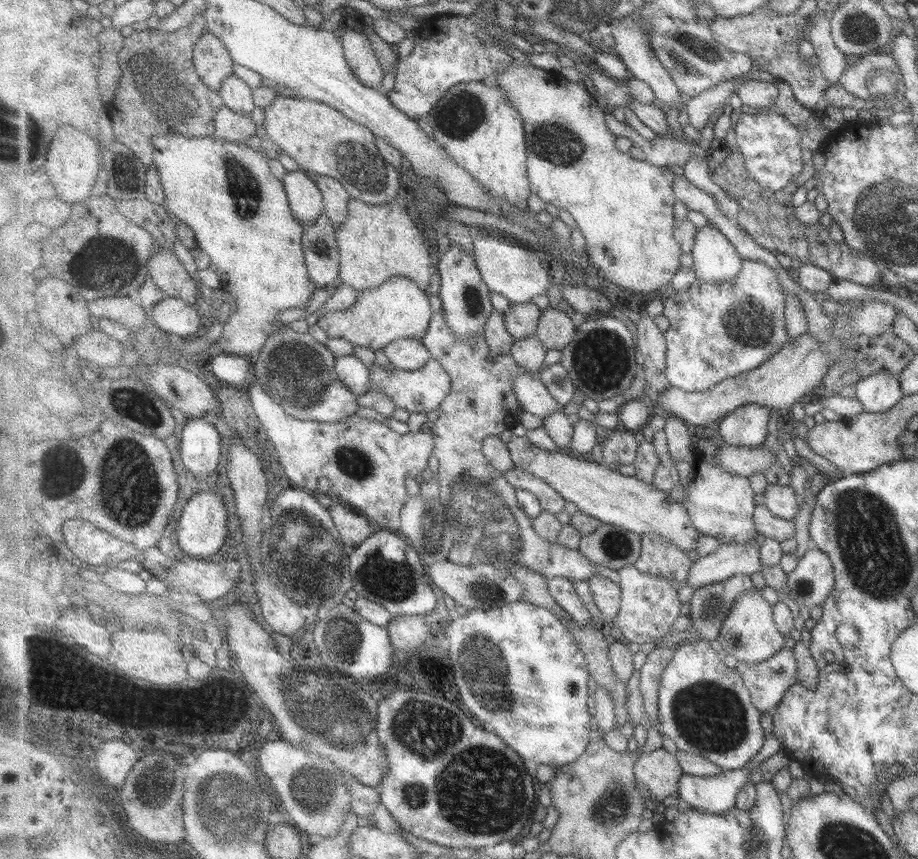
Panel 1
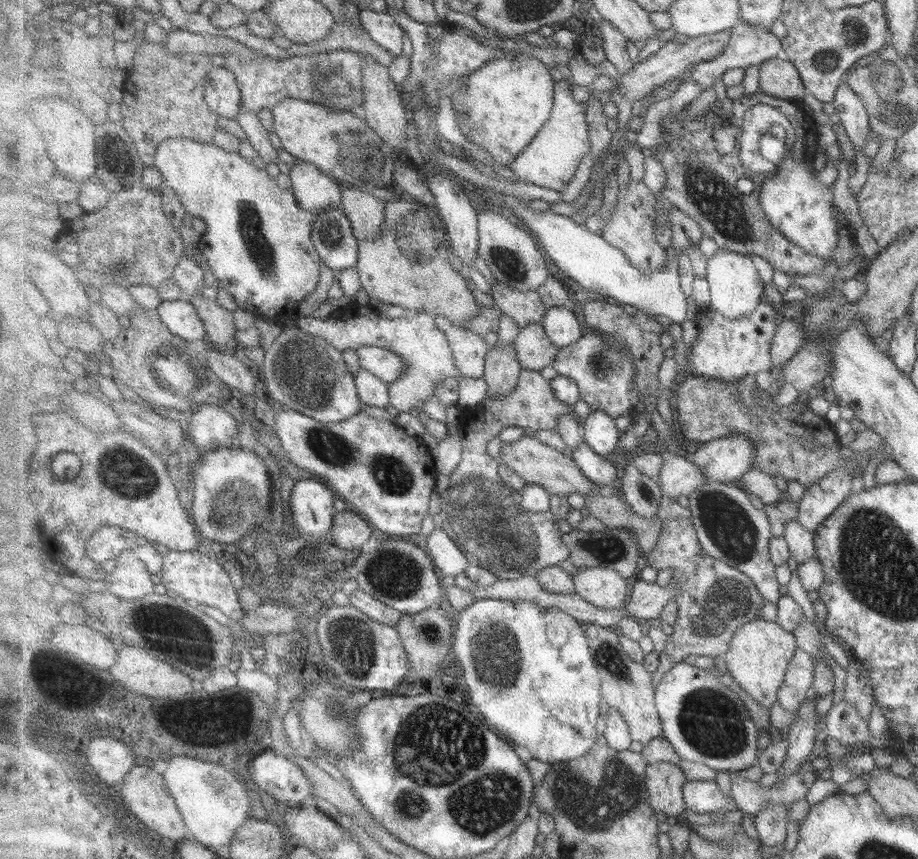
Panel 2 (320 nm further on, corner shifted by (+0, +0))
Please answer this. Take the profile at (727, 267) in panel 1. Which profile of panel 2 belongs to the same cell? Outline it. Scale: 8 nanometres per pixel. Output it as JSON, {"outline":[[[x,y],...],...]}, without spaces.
{"outline":[[[719,248],[713,256],[709,257],[705,279],[708,281],[710,290],[709,307],[717,311],[719,316],[739,320],[756,312],[762,304],[765,282],[749,255]]]}

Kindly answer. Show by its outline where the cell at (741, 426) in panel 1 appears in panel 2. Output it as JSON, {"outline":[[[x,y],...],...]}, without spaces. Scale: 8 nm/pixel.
{"outline":[[[736,434],[702,443],[691,459],[705,473],[707,481],[728,484],[739,483],[742,476],[754,468],[754,454],[751,441],[746,436]]]}

